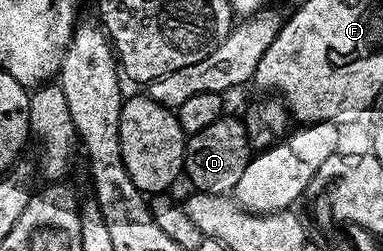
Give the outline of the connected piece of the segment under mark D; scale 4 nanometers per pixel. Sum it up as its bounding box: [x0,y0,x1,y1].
[183,117,254,195]

